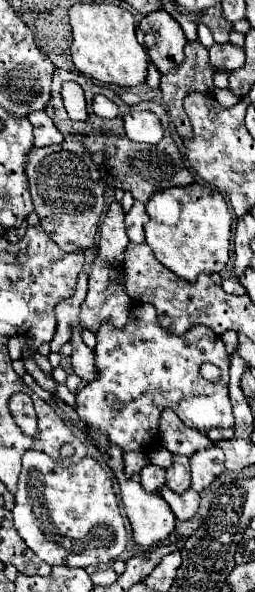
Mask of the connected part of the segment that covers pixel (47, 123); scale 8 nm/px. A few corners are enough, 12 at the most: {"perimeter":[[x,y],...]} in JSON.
{"perimeter":[[46,111],[28,115],[34,127],[34,147],[60,145],[64,135]]}

